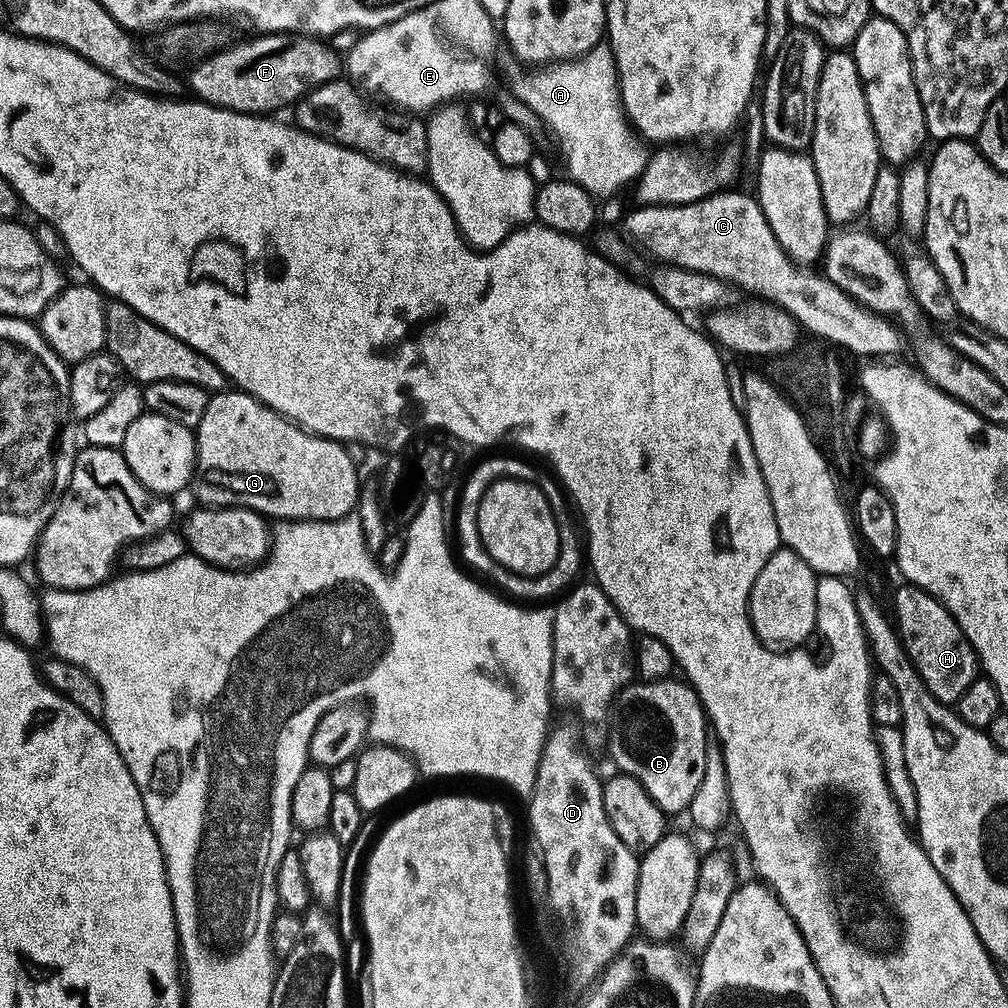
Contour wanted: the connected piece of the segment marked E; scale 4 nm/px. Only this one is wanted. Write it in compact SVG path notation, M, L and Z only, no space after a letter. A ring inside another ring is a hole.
M423 8L381 28L365 31L354 48L346 54L346 76L351 83L359 86L365 93L377 92L384 99L381 101L408 114L428 114L449 102L479 97L492 80L492 72L488 68L489 61L468 60L464 52L448 48L448 44L444 44L444 40L436 36L436 24L432 24L432 16L424 16Z

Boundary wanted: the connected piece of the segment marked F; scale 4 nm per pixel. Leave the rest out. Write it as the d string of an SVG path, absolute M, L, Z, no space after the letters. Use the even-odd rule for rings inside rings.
M269 32L267 34L253 35L253 40L244 40L241 44L229 43L227 46L215 51L210 56L203 57L191 65L192 73L186 78L186 84L192 87L191 95L197 100L202 100L206 104L213 104L215 108L225 108L231 112L247 112L249 114L276 114L279 108L295 105L296 101L301 99L305 94L317 88L319 84L327 84L330 80L335 80L341 75L342 60L331 43L315 36L302 36L299 34L289 34L287 32Z

